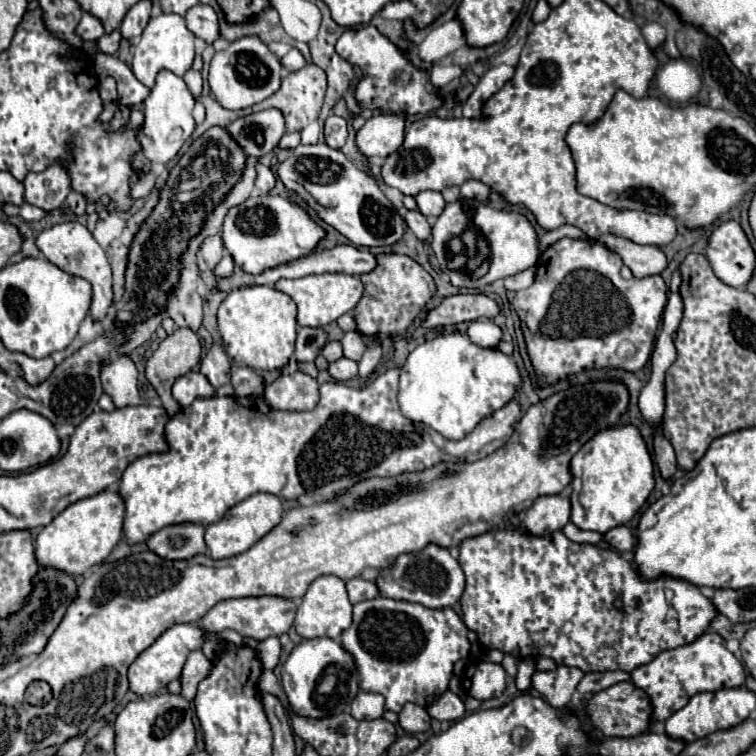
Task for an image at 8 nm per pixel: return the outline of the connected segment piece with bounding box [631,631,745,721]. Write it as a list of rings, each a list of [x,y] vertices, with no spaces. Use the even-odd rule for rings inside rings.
[[[707,631],[689,645],[659,653],[651,663],[637,667],[631,677],[633,683],[651,697],[653,721],[665,721],[675,711],[685,707],[697,693],[741,687],[745,681],[745,669],[743,663],[725,647],[725,639],[719,633]]]

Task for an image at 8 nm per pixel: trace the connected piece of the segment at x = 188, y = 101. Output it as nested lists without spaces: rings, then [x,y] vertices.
[[[171,71],[159,73],[155,89],[151,89],[151,95],[145,99],[145,123],[137,135],[143,155],[151,163],[169,163],[179,153],[179,149],[195,129],[195,121],[191,115],[193,105],[195,105],[195,99],[189,93],[183,77]]]

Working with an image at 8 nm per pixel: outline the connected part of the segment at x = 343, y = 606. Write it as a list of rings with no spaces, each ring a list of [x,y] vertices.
[[[321,575],[311,583],[307,589],[305,597],[301,599],[297,617],[295,617],[295,629],[301,637],[311,639],[311,637],[331,637],[337,639],[345,629],[351,627],[351,615],[353,615],[353,605],[347,597],[345,591],[345,581],[341,581],[335,575]]]

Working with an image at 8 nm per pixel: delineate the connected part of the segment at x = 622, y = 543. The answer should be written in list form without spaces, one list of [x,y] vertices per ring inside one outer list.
[[[623,525],[607,531],[607,533],[603,535],[603,541],[605,541],[607,545],[611,545],[615,551],[621,551],[621,553],[635,549],[635,535],[633,535],[631,529],[627,529],[627,527],[623,527]]]

